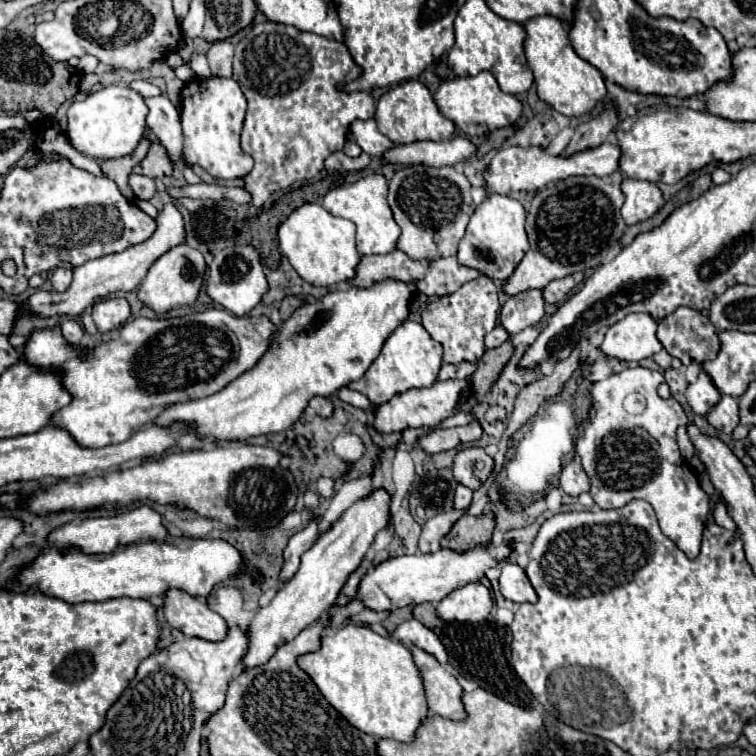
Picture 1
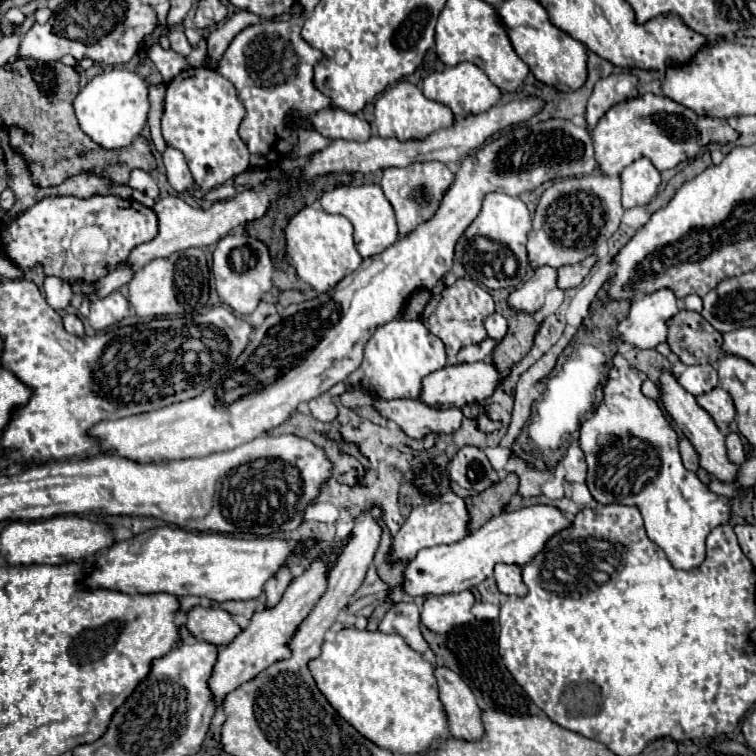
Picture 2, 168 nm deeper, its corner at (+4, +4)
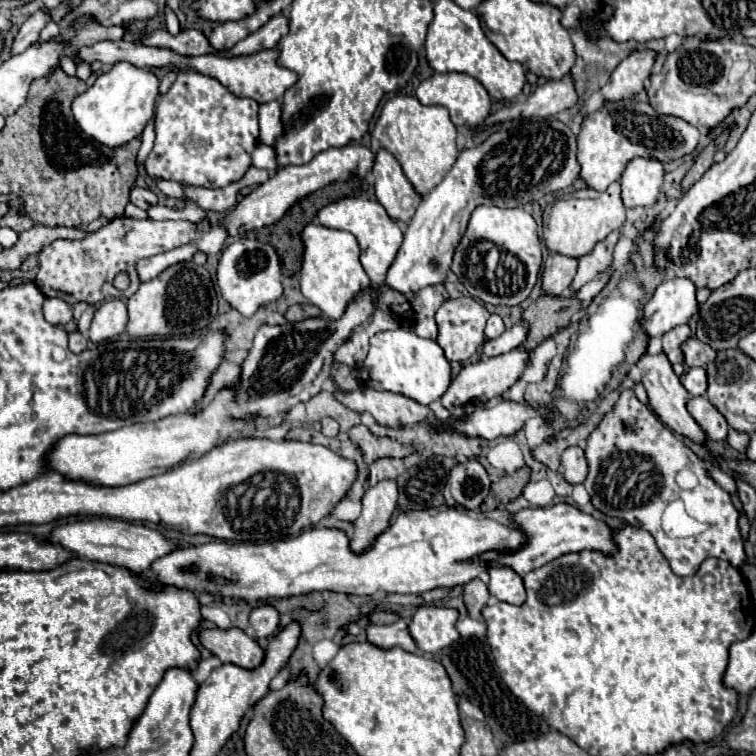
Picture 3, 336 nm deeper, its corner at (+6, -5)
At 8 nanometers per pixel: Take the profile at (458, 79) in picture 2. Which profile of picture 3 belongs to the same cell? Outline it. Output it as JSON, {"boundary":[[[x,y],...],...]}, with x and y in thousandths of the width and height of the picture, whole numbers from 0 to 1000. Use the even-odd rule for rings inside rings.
{"boundary":[[[593,95],[593,98],[574,98],[566,106],[561,106],[550,116],[550,130],[566,140],[566,138],[582,138],[595,146],[598,161],[603,167],[630,167],[648,151],[648,127],[643,116],[624,101],[608,98],[608,95]]]}

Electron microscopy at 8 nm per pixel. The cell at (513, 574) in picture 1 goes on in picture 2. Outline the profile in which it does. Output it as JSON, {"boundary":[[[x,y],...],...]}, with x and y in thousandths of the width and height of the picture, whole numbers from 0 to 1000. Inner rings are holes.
{"boundary":[[[656,747],[653,750],[653,766],[667,787],[696,787],[696,774],[690,769],[690,753],[685,747]]]}

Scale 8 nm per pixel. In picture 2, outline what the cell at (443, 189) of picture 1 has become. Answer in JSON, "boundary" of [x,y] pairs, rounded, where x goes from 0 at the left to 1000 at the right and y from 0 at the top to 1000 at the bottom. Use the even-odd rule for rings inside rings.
{"boundary":[[[579,213],[545,216],[532,224],[516,221],[508,226],[503,247],[505,247],[511,263],[516,266],[516,271],[521,274],[529,313],[542,311],[553,298],[563,295],[566,290],[571,290],[577,284],[577,279],[579,279],[590,253],[598,247],[598,242],[601,242],[601,229],[587,216],[579,216]]]}

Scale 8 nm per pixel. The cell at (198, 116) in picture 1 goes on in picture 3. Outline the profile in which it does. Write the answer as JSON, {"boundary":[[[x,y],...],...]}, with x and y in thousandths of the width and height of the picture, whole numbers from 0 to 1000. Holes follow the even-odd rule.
{"boundary":[[[238,93],[228,116],[212,127],[204,153],[204,196],[193,212],[193,228],[201,238],[230,238],[243,246],[270,246],[291,249],[302,246],[323,233],[331,222],[331,204],[339,196],[341,183],[341,135],[333,130],[315,130],[286,103],[257,95]]]}

